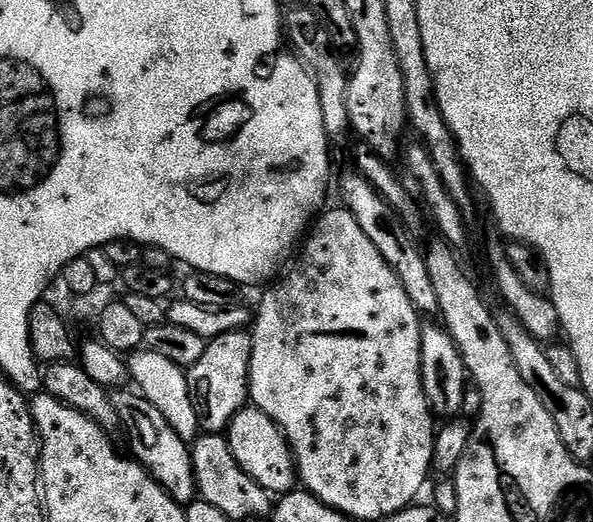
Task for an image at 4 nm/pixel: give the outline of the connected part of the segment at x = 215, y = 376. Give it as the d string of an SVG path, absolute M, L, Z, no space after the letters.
M249 329L232 330L209 339L204 356L189 367L186 379L196 408L198 425L205 433L222 434L231 420L250 402L250 361L254 335Z

